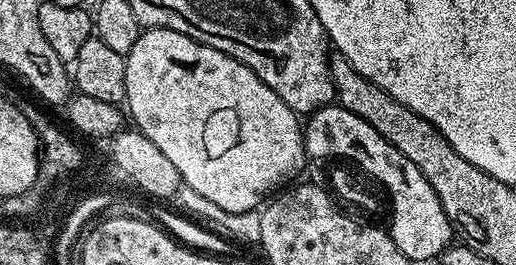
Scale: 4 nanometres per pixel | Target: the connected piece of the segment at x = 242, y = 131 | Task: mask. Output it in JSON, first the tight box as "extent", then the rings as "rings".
{"extent":[125,29,308,213],"rings":[[[172,29],[143,30],[136,45],[126,54],[125,106],[129,118],[130,115],[134,118],[133,126],[180,169],[183,184],[228,213],[258,211],[269,191],[277,192],[289,175],[296,174],[308,163],[304,127],[298,112],[288,109],[288,105],[240,61]]]}

